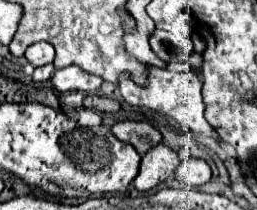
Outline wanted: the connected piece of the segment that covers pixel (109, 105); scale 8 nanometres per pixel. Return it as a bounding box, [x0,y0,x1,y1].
[82,95,120,113]

